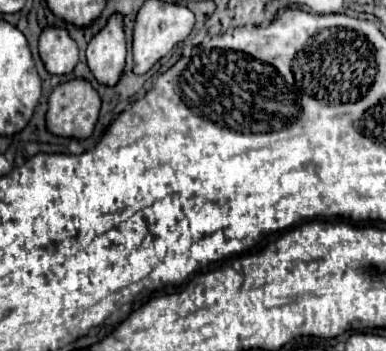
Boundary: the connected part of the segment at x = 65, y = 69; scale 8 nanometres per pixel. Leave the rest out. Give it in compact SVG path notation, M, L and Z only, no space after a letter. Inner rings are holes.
M45 29L39 39L39 57L51 75L67 75L77 65L77 43L65 29Z

